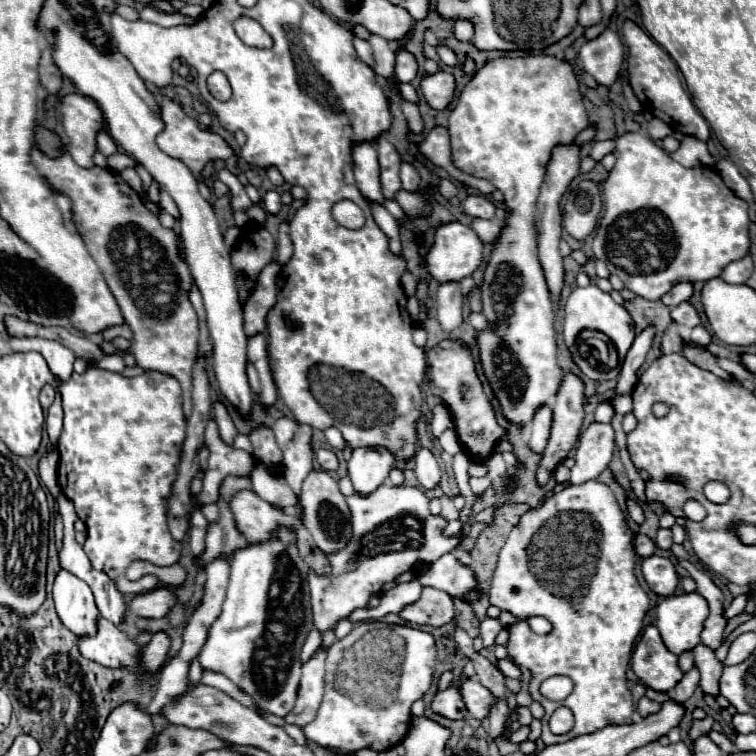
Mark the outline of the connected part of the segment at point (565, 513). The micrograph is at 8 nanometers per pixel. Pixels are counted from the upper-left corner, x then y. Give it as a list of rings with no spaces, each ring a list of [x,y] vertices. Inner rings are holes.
[[[589,480],[579,486],[569,484],[553,498],[549,498],[539,510],[527,510],[499,552],[493,584],[489,590],[489,602],[499,606],[501,610],[509,610],[519,618],[531,614],[545,616],[553,626],[549,636],[537,636],[527,624],[517,624],[509,628],[507,644],[509,658],[517,666],[527,668],[533,674],[529,692],[533,700],[539,700],[545,706],[545,716],[541,718],[543,722],[541,740],[545,740],[545,744],[565,742],[579,734],[595,732],[609,724],[633,722],[631,720],[633,700],[627,688],[625,672],[631,660],[635,638],[639,636],[643,618],[649,610],[649,596],[635,576],[635,562],[637,554],[633,548],[633,530],[627,526],[613,492],[597,480]],[[557,674],[569,676],[575,684],[573,692],[563,702],[547,700],[539,692],[541,682]],[[559,706],[569,706],[575,714],[573,730],[561,736],[549,730],[549,718]]]

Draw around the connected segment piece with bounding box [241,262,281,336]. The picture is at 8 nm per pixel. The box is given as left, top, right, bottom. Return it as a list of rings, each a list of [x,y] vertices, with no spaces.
[[[271,262],[253,280],[253,288],[241,306],[247,336],[253,336],[257,332],[265,332],[265,328],[267,328],[265,316],[267,316],[267,312],[273,306],[275,296],[277,296],[277,274],[279,274],[279,270],[281,270],[281,266],[277,262]]]

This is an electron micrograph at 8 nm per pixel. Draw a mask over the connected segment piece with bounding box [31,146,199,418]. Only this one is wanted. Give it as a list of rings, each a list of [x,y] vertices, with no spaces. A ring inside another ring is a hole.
[[[33,146],[31,160],[41,176],[61,194],[71,198],[73,206],[73,222],[77,226],[79,236],[83,238],[91,258],[97,262],[99,270],[105,276],[109,290],[113,292],[125,322],[133,330],[131,340],[131,354],[135,356],[137,364],[143,370],[155,370],[175,378],[183,388],[183,414],[189,418],[191,414],[191,368],[193,360],[197,358],[197,344],[199,344],[199,324],[197,314],[187,298],[187,290],[191,286],[191,276],[187,274],[187,264],[179,258],[177,252],[177,234],[169,228],[163,228],[155,214],[151,214],[139,194],[127,186],[121,176],[107,168],[81,168],[69,154],[59,158],[45,156],[39,148]]]

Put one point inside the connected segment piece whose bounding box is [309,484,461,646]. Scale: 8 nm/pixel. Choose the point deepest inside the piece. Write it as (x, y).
(395, 536)

